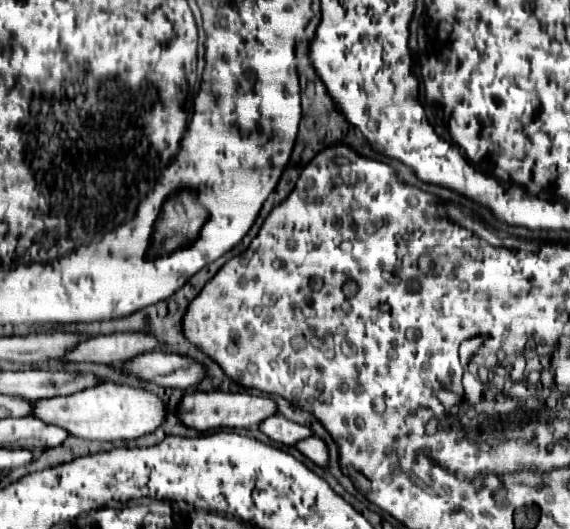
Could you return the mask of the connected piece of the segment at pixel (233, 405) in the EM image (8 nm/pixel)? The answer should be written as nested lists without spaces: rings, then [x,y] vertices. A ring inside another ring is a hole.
[[[191,392],[181,400],[179,418],[185,426],[195,430],[219,430],[219,428],[251,428],[259,426],[265,418],[277,414],[277,404],[265,396],[251,396],[247,392]]]

